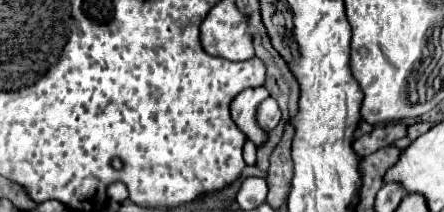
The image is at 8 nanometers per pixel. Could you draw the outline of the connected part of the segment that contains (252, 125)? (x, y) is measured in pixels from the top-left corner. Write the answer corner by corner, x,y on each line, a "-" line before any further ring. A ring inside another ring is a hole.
264,86
257,88
247,88
233,100
231,104
231,116
235,120
235,124
247,134
247,138
255,144
255,146
263,146
269,138
269,134
257,124
257,106
265,100
269,92

